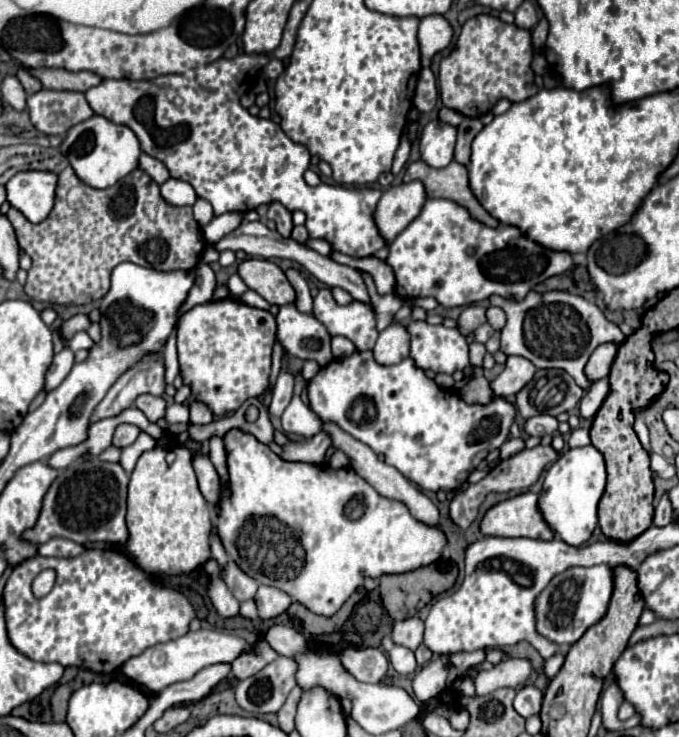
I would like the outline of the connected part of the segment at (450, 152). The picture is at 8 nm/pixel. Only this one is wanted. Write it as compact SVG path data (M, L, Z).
M438 119L424 127L420 135L420 153L422 161L426 161L430 167L448 167L454 161L454 147L456 127Z

